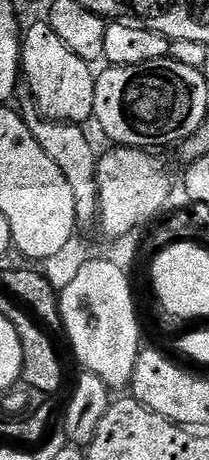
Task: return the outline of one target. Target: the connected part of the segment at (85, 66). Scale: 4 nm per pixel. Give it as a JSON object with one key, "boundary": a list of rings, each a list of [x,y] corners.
{"boundary":[[[40,20],[32,27],[25,29],[22,34],[20,48],[22,63],[22,78],[28,82],[28,90],[32,93],[31,101],[38,107],[45,118],[52,118],[55,122],[87,123],[94,115],[94,88],[96,74],[89,63],[83,62],[61,38],[54,33],[47,21]]]}

